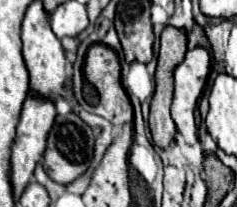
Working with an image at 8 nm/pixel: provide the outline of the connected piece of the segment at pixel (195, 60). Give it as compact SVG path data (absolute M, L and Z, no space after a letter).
M195 47L187 51L183 63L174 71L174 94L171 105L171 117L177 125L177 131L185 137L189 145L197 143L197 125L195 125L195 107L205 87L207 75L211 71L211 57L207 49Z

